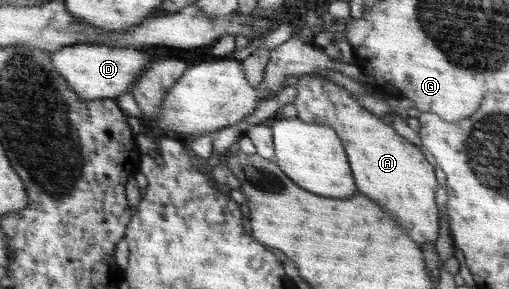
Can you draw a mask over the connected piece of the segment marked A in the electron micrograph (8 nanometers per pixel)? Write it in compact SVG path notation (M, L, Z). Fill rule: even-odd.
M312 73L312 75L300 75L299 79L295 85L298 92L293 102L298 110L297 117L304 122L329 126L336 131L342 141L344 150L346 150L350 168L352 168L352 174L354 174L354 182L358 186L358 192L372 198L376 204L384 206L384 210L394 214L396 220L400 222L400 226L406 230L406 234L418 246L434 242L438 238L439 228L439 209L436 207L434 196L439 190L439 185L436 175L434 175L436 165L425 154L425 151L407 141L406 137L386 125L380 117L377 118L373 113L364 109L354 95L350 95L345 87L332 82L330 78L313 76Z

